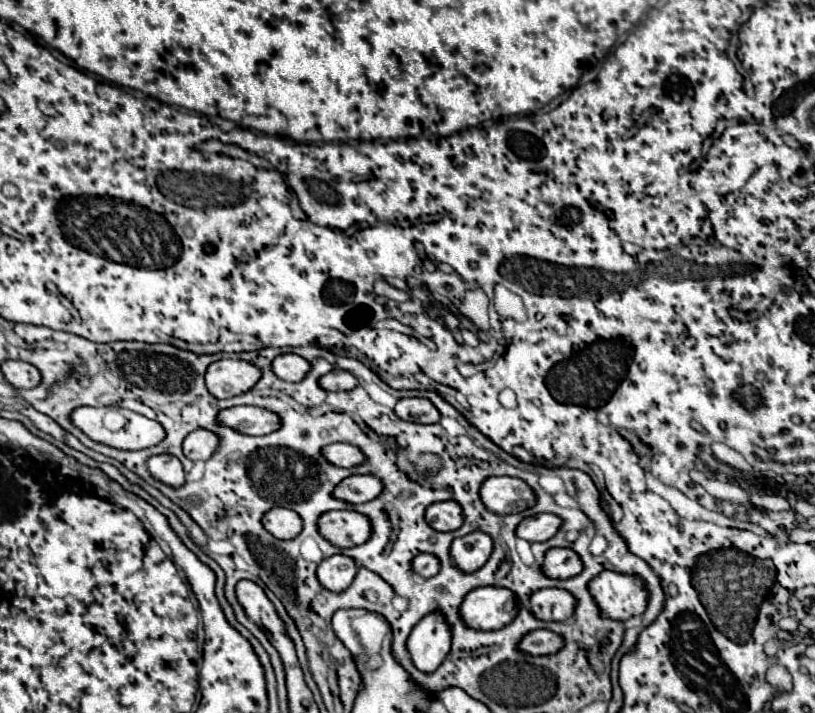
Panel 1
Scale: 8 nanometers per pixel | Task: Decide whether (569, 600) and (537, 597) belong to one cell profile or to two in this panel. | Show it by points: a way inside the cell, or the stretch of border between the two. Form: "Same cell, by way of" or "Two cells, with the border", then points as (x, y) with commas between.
Same cell, by way of (553, 598)

